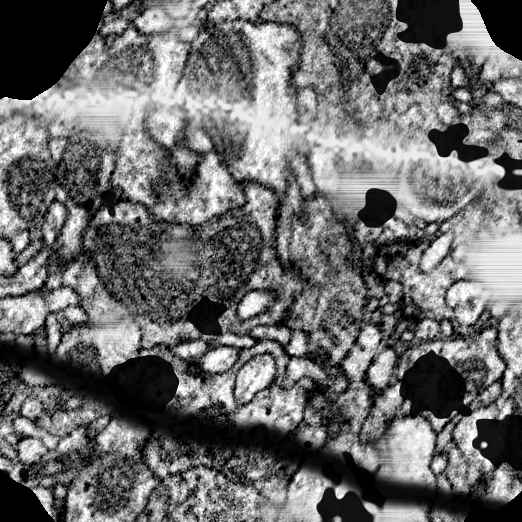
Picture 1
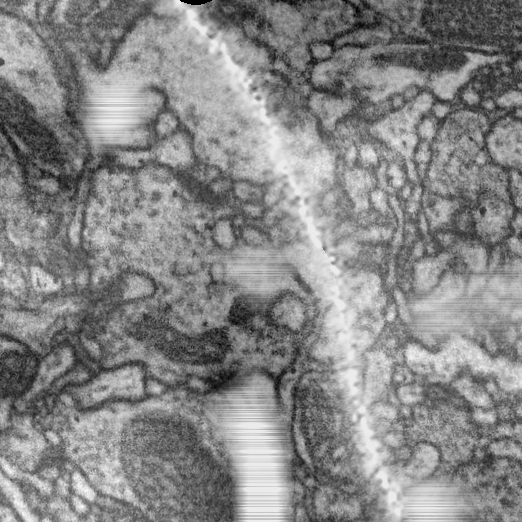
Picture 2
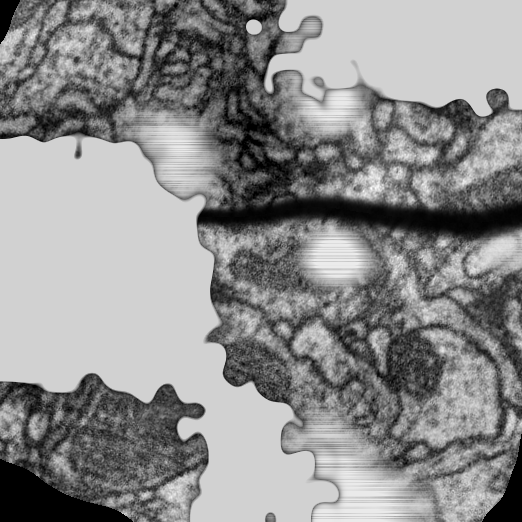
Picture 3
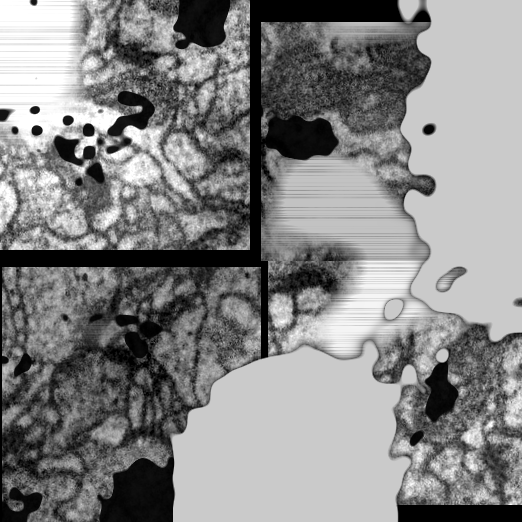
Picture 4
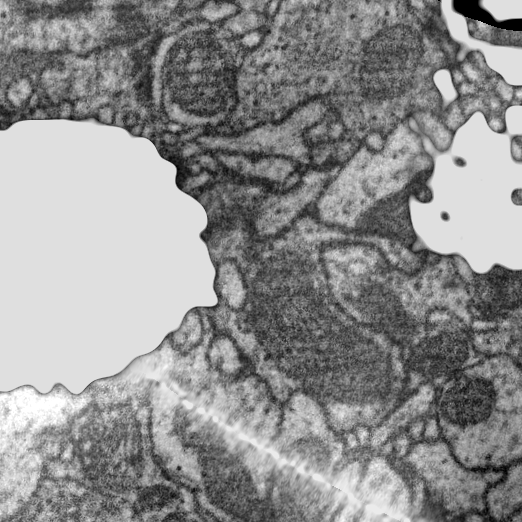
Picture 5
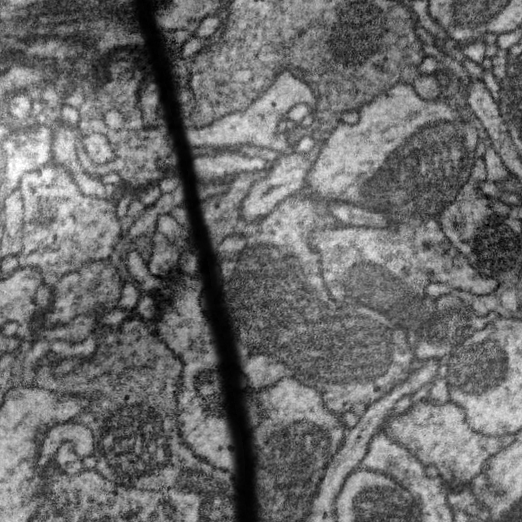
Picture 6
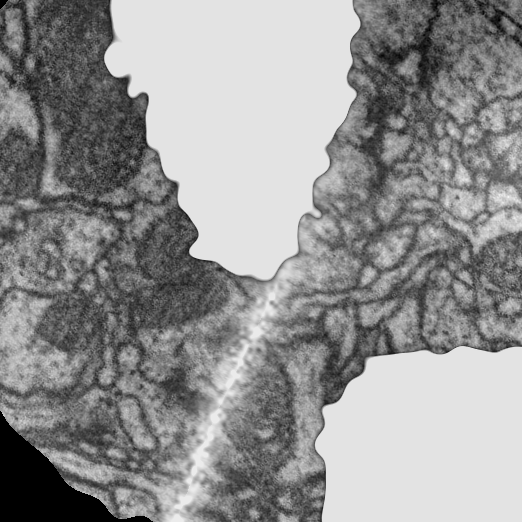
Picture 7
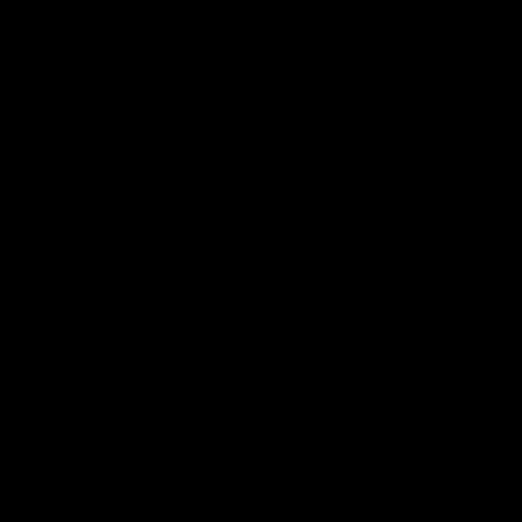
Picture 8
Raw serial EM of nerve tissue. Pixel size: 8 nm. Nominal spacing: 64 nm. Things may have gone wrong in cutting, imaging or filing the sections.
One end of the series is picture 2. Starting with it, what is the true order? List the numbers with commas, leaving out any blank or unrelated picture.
2, 3, 4, 7, 6, 5, 1

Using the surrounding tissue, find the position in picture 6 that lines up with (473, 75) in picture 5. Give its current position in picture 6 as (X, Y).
(441, 44)

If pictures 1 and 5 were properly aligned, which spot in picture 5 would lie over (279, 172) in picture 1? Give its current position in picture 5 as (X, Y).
(311, 203)

